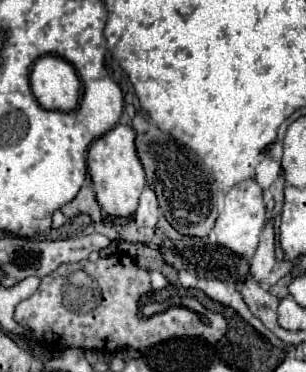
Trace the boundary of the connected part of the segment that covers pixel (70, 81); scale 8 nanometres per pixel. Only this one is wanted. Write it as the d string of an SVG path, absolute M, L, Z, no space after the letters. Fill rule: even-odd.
M41 56L31 70L31 90L47 110L71 112L79 104L81 82L73 66L59 56Z

